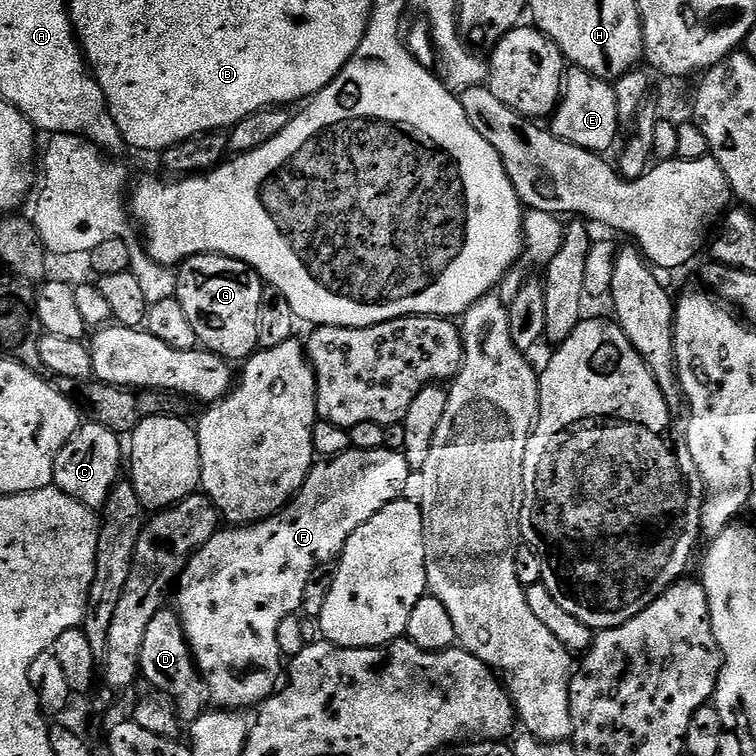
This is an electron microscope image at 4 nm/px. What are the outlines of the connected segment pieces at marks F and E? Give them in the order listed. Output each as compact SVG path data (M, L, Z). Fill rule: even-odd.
M386 447L378 450L349 450L340 456L321 459L319 462L313 463L312 468L308 472L306 482L302 485L299 492L292 497L291 502L287 506L280 509L279 512L275 512L273 516L267 516L266 519L258 521L257 524L228 526L223 530L218 530L212 535L210 542L203 544L188 559L188 563L184 565L184 573L181 574L178 587L174 592L174 600L176 596L174 608L175 611L180 613L180 621L184 627L188 645L192 648L192 656L196 660L196 666L200 669L200 674L204 677L205 682L208 683L209 701L217 709L249 710L248 708L252 707L252 709L255 709L273 696L277 689L281 687L282 677L286 672L285 657L281 656L278 650L278 625L282 622L282 618L301 611L302 594L306 590L306 582L310 582L310 574L314 574L316 568L331 565L339 557L340 553L343 552L350 534L354 534L354 530L358 530L360 524L370 522L370 518L374 518L374 514L378 514L378 510L382 510L382 506L401 499L407 493L404 491L408 488L408 479L411 476L414 476L414 470L408 464L403 451L395 452Z
M575 66L567 69L562 99L550 117L550 131L558 139L584 151L606 153L616 140L622 121L618 114L616 89L609 81Z

